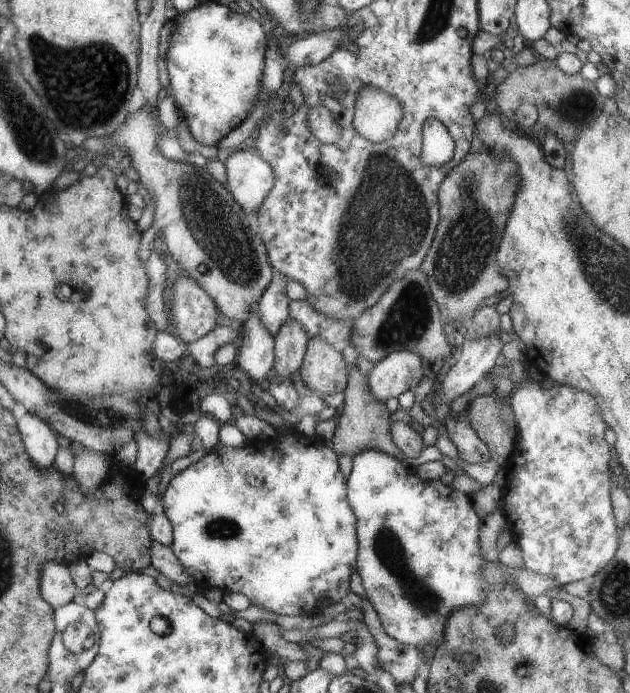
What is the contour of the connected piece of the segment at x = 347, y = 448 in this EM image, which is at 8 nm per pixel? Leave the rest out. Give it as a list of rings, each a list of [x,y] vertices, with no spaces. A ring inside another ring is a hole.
[[[358,364],[349,368],[349,378],[344,390],[344,405],[338,410],[340,420],[329,444],[338,454],[348,454],[348,456],[354,457],[354,454],[358,454],[362,450],[374,448],[374,450],[386,452],[386,454],[402,460],[404,458],[402,451],[394,444],[390,432],[394,417],[386,406],[387,402],[374,398],[374,394],[370,392],[370,386],[368,386],[368,374],[370,373],[370,371],[361,370]]]

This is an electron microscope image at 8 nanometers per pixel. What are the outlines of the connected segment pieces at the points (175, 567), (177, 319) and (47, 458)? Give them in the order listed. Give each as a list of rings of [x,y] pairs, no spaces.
[[[153,541],[151,544],[151,565],[184,590],[190,578],[193,577],[188,574],[182,562],[176,558],[174,551],[158,541]]]
[[[178,274],[171,290],[174,334],[186,344],[214,330],[219,308],[192,276]]]
[[[27,413],[17,422],[26,452],[36,468],[44,470],[55,465],[59,443],[45,420],[34,413]]]

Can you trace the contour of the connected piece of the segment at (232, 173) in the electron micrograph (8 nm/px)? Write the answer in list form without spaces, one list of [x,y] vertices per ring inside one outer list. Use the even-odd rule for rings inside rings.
[[[253,147],[232,153],[224,165],[230,194],[246,213],[255,215],[274,188],[276,178],[272,166]]]

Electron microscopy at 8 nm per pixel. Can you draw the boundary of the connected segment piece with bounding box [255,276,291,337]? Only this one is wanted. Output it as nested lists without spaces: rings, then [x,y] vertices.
[[[286,276],[277,282],[271,281],[255,307],[258,310],[262,326],[274,337],[289,316],[291,299],[288,298],[288,294],[284,290],[286,282],[288,282]]]

